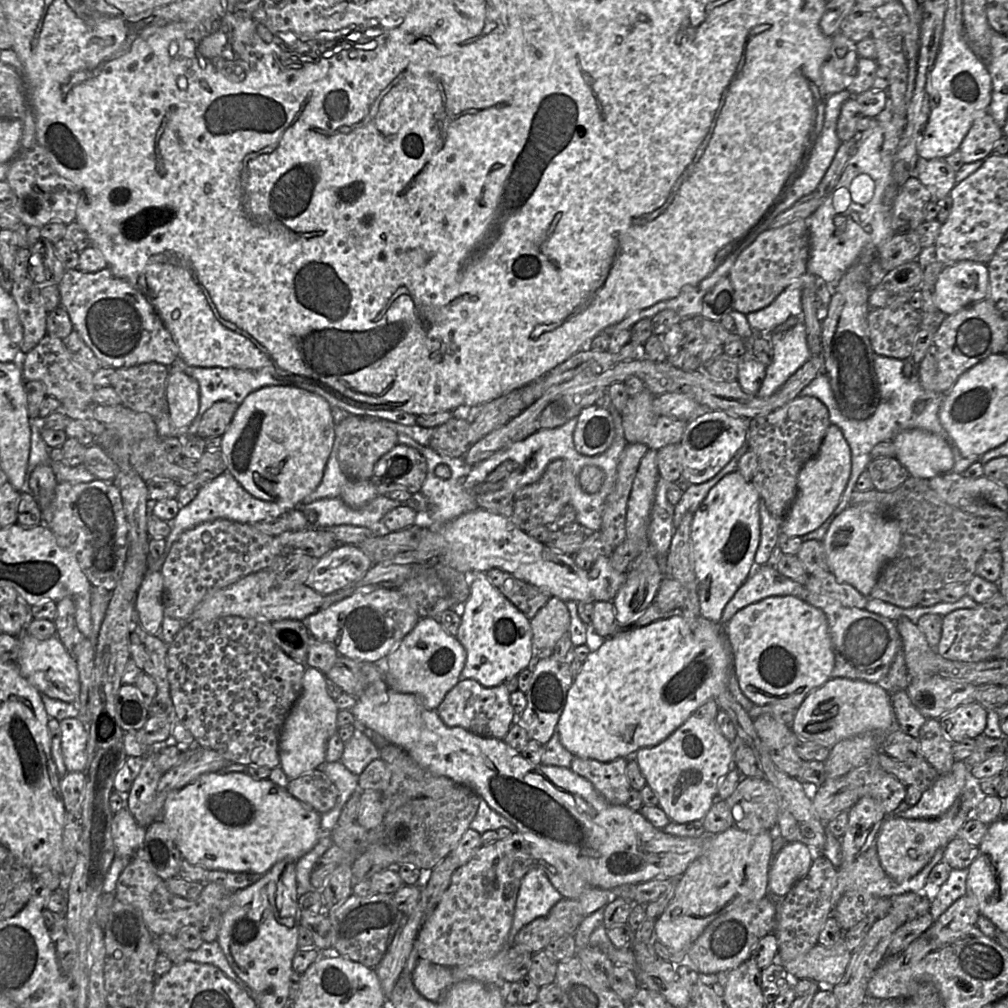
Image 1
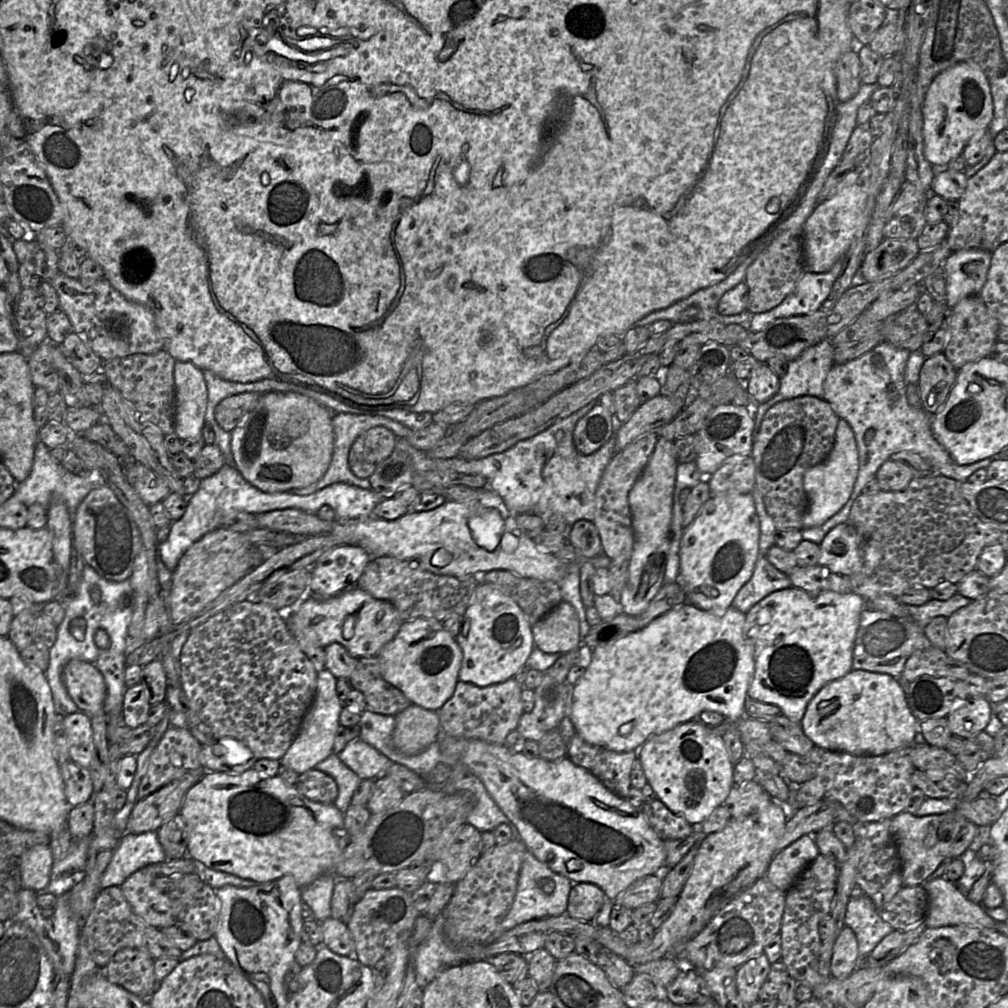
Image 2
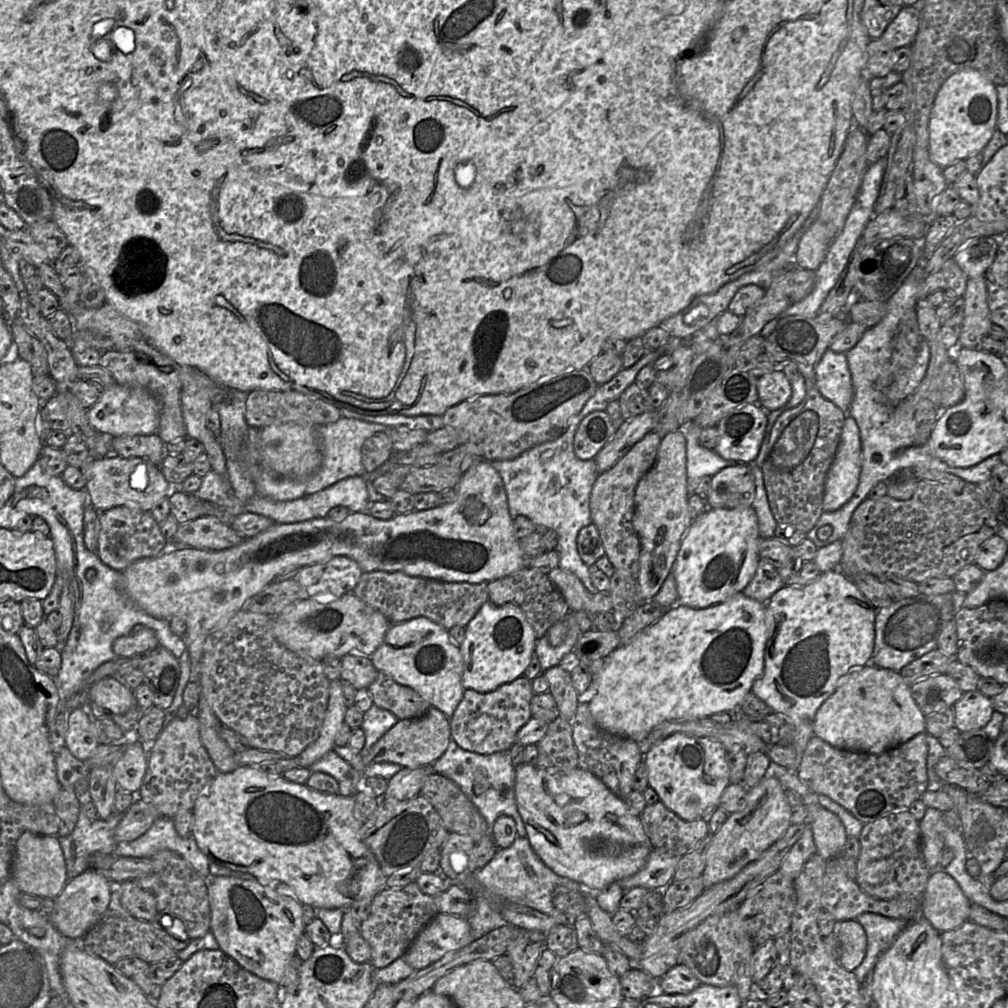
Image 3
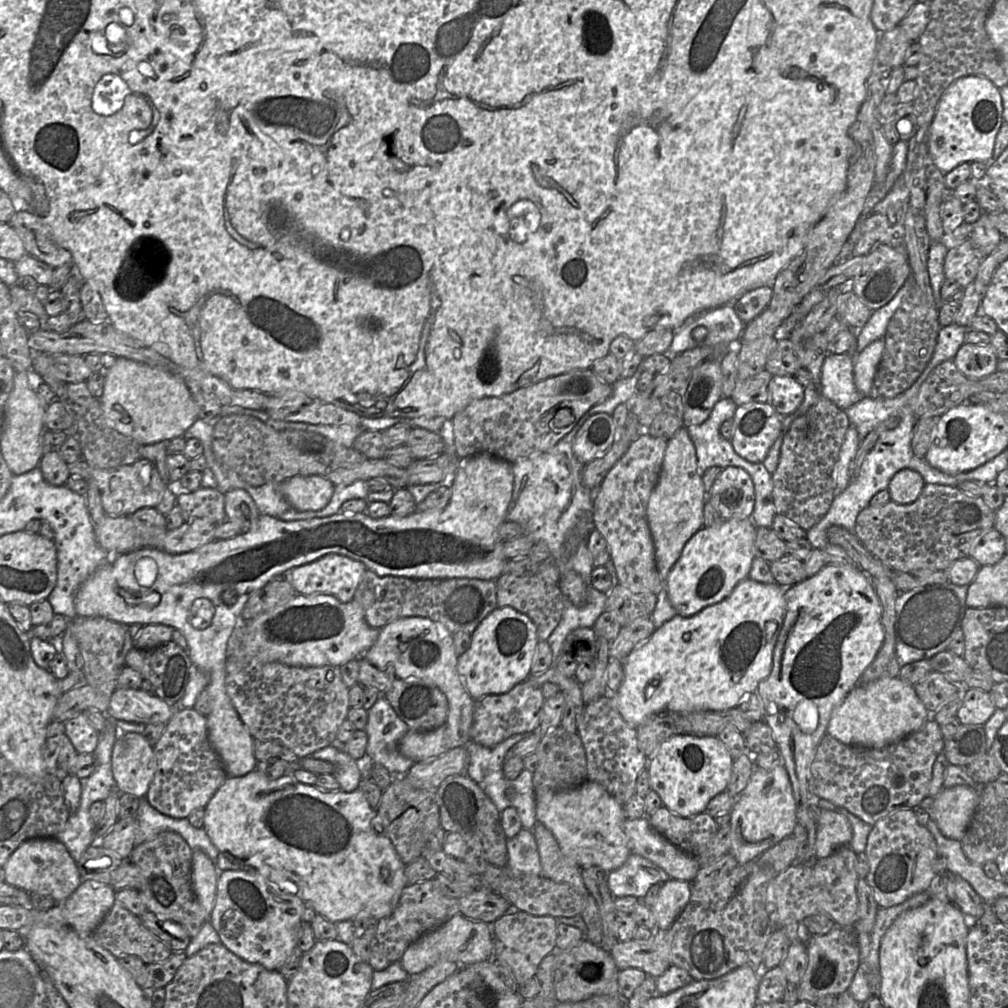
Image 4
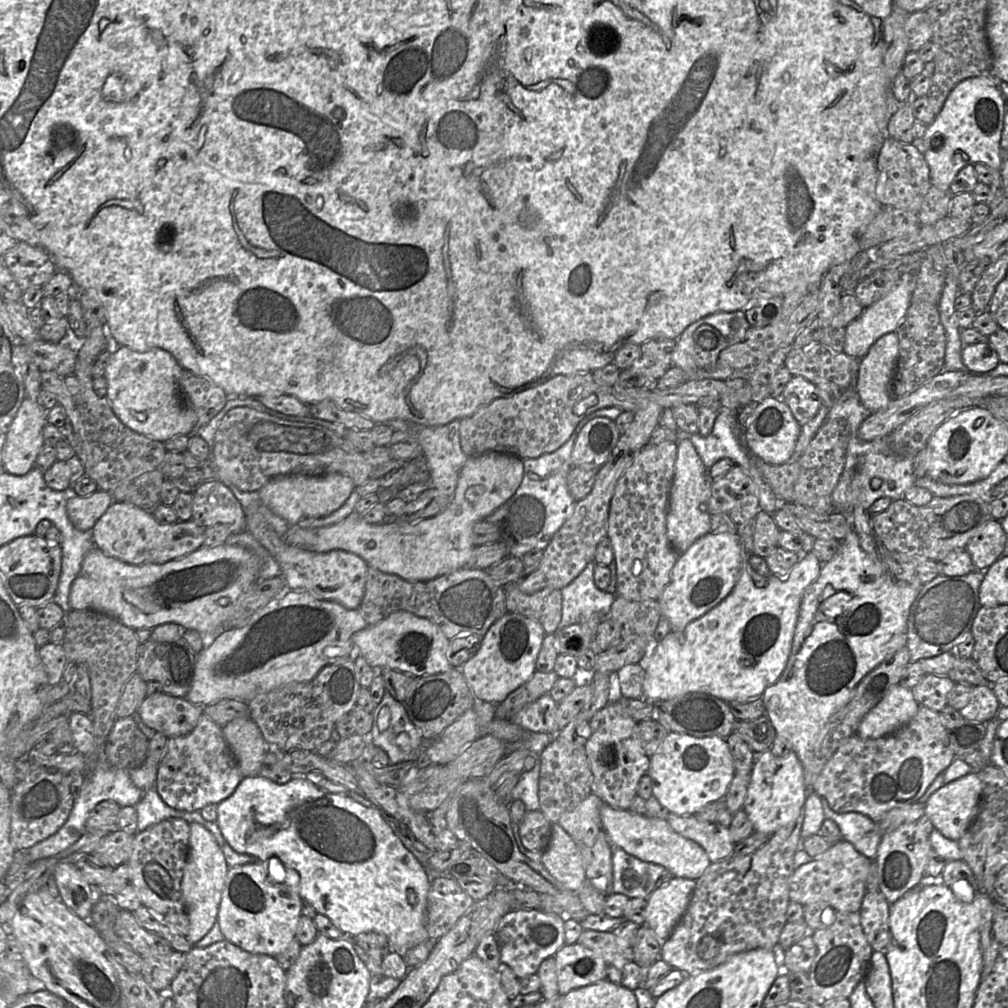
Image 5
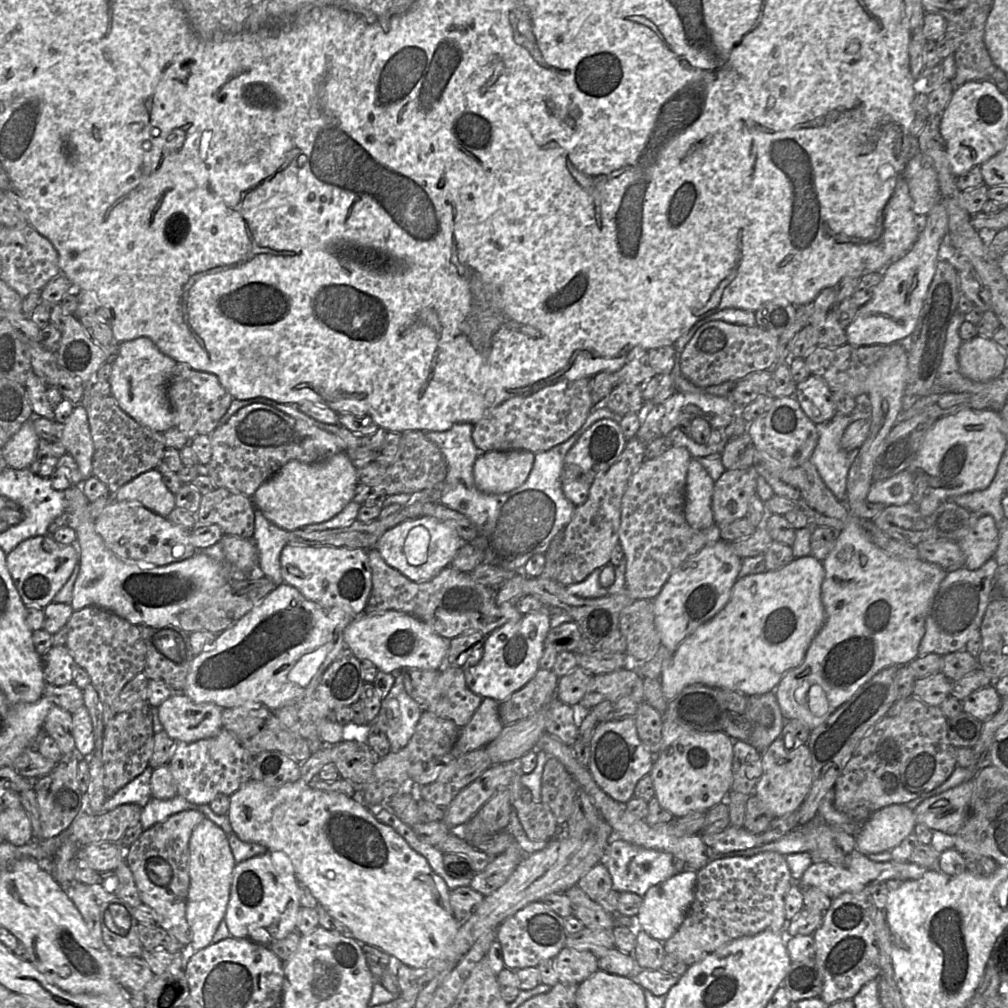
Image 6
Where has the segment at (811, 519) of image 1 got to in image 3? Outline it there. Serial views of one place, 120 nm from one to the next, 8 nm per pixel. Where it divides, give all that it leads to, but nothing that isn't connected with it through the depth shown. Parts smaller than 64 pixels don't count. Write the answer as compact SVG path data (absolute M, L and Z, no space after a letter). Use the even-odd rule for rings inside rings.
M846 413L839 445L828 470L823 496L823 511L831 512L847 503L856 491L862 466L859 428Z

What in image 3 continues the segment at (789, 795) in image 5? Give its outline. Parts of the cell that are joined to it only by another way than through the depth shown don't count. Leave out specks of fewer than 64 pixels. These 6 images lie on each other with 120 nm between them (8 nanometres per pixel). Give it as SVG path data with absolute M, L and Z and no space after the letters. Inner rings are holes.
M765 776L748 788L744 808L729 814L727 820L713 834L706 866L701 875L704 889L731 879L756 860L786 832L791 825L791 813L792 807L786 799L785 788L776 777Z

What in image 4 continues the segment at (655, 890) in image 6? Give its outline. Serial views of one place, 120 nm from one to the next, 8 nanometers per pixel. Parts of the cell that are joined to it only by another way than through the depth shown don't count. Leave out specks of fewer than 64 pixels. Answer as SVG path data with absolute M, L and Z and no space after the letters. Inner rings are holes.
M669 879L662 886L657 901L650 909L656 926L669 930L691 897L691 882Z

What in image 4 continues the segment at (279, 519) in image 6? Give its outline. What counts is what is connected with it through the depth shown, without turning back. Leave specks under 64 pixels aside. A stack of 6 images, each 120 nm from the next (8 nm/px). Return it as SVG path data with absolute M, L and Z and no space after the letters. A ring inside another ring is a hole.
M294 476L281 484L281 492L290 508L298 511L317 511L330 501L335 486L329 480L313 476Z

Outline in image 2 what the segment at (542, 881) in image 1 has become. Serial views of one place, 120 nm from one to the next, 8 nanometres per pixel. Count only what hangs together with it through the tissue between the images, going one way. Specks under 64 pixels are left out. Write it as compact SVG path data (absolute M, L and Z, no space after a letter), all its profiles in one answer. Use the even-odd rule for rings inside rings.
M526 850L522 859L514 901L494 932L487 938L487 944L499 938L505 931L508 931L519 924L551 916L566 915L568 898L573 885L574 883L568 878L553 872L548 866L537 860L530 851ZM545 878L551 879L554 883L554 889L550 893L543 892L538 886L539 880Z

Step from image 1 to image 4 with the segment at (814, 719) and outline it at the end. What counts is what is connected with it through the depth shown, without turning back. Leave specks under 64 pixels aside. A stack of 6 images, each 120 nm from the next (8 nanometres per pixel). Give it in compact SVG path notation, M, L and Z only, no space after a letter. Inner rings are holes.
M883 677L857 684L833 710L827 734L852 746L883 748L918 731L930 713L917 696L914 686L901 677Z

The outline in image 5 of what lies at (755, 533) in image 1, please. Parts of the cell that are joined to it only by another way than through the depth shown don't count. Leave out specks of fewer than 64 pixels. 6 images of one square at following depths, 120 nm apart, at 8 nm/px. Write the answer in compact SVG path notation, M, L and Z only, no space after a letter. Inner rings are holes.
M711 531L679 554L670 575L670 580L658 599L661 616L670 623L671 632L681 632L693 620L701 617L719 604L732 591L741 573L741 539L738 533Z

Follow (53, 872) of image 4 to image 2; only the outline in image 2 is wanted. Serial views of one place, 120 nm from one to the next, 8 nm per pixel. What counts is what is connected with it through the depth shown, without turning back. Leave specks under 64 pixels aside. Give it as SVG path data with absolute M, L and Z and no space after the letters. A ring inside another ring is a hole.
M36 845L26 850L21 859L22 889L41 892L49 884L53 858L48 845Z

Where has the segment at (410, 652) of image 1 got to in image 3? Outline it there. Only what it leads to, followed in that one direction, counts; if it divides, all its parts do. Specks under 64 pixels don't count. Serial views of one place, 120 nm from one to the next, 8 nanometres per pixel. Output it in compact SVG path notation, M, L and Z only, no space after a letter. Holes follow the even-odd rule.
M423 616L391 624L383 642L369 657L378 672L412 688L448 719L452 717L465 689L462 686L462 655L448 630Z

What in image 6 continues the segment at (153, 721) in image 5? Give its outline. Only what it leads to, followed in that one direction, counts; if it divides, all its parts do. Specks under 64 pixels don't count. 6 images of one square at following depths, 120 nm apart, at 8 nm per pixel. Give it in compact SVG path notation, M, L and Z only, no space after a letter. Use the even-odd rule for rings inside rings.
M173 693L157 707L163 730L185 743L215 736L223 728L222 711L213 703L194 703L183 693Z

